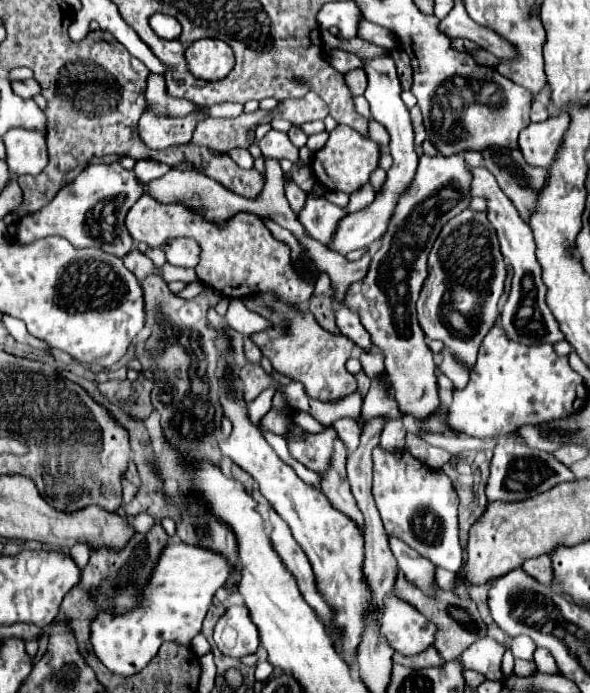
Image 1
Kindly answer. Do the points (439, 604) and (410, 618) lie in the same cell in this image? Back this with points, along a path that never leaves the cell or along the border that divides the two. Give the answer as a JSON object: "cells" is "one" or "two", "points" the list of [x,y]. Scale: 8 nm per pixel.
{"cells":"two","points":[[403,600],[414,606],[415,610],[418,610],[425,618],[436,624],[437,627]]}

